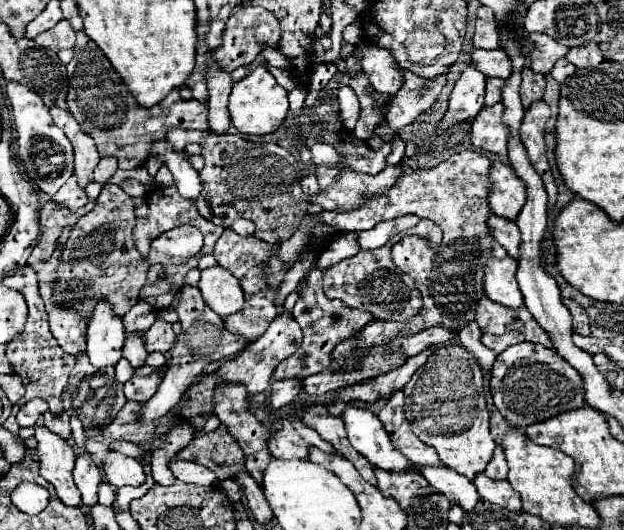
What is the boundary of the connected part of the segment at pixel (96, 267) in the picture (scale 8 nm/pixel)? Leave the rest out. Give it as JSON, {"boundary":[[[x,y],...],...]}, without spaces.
{"boundary":[[[117,184],[103,186],[97,206],[85,214],[71,230],[69,240],[63,248],[61,266],[57,270],[59,288],[55,292],[55,302],[63,306],[73,306],[87,320],[91,316],[93,304],[79,304],[83,298],[109,300],[117,316],[125,316],[139,298],[139,290],[147,278],[147,260],[137,252],[133,240],[135,228],[135,204],[129,194],[125,194]]]}

